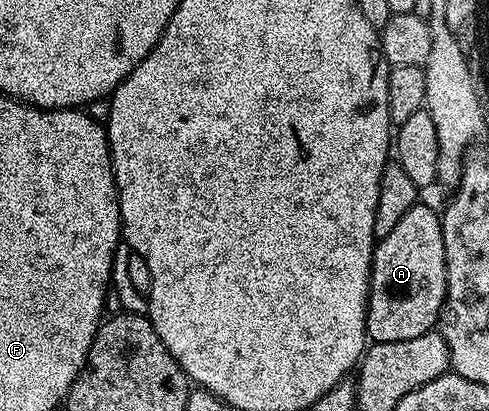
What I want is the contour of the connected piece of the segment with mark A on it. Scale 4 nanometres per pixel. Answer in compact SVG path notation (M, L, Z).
M418 202L402 214L398 226L394 226L394 230L390 230L390 234L386 234L386 238L379 240L373 248L366 314L366 330L372 344L406 342L406 338L418 338L418 334L426 334L437 327L448 285L440 218L441 213L437 209L435 212L430 205Z

